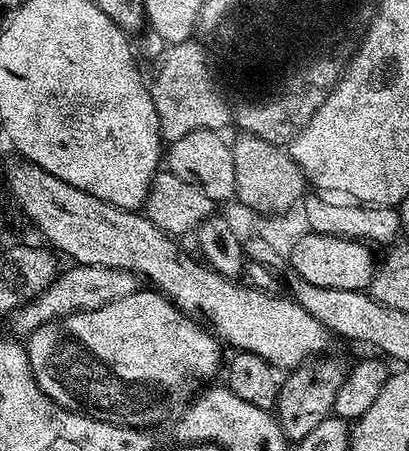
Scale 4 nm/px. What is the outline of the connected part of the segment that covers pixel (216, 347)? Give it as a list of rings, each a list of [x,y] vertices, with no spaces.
[[[141,288],[136,290],[130,296],[122,296],[122,300],[114,300],[110,304],[106,304],[102,308],[98,308],[97,310],[82,310],[78,314],[72,314],[69,318],[61,318],[58,322],[51,322],[50,324],[46,324],[42,328],[38,328],[33,334],[27,335],[26,338],[26,349],[28,352],[28,359],[30,360],[30,368],[32,369],[32,376],[36,379],[36,384],[39,386],[42,392],[46,392],[46,396],[50,396],[53,400],[59,404],[59,406],[64,406],[67,410],[75,410],[77,414],[85,414],[88,418],[97,418],[98,420],[102,420],[103,422],[109,422],[110,424],[114,424],[115,426],[134,426],[137,428],[153,428],[152,426],[156,426],[159,422],[164,422],[167,420],[171,414],[179,415],[181,411],[185,409],[191,403],[194,397],[194,390],[191,390],[191,386],[195,384],[195,382],[204,382],[207,383],[209,380],[207,378],[212,378],[216,373],[221,373],[222,370],[222,358],[220,362],[220,349],[222,349],[222,343],[219,338],[216,337],[215,334],[212,333],[211,329],[207,325],[201,324],[197,319],[184,314],[177,308],[174,303],[171,302],[169,298],[164,297],[163,294],[160,293],[159,290],[155,288]]]

